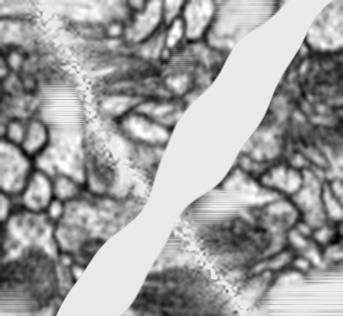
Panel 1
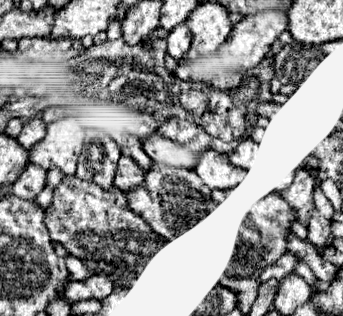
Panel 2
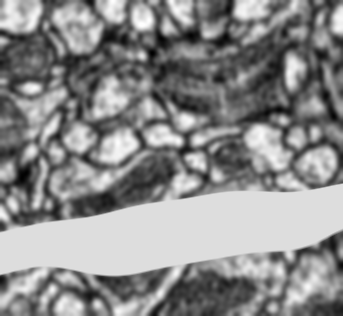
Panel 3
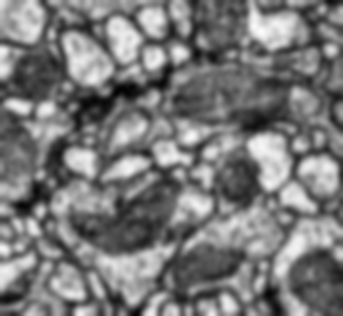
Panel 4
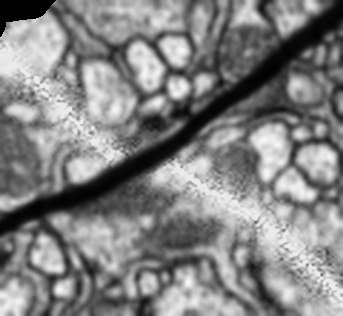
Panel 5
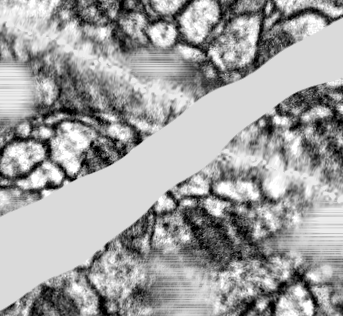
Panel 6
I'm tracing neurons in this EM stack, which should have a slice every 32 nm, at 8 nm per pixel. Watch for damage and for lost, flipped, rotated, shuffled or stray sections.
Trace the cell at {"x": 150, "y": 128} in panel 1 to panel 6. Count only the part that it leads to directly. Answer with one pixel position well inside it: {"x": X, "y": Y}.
{"x": 199, "y": 184}

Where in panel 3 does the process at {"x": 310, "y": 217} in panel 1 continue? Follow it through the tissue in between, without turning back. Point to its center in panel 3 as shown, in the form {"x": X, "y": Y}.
{"x": 56, "y": 154}

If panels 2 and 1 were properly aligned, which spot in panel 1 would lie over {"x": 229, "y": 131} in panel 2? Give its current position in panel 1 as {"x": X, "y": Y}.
{"x": 260, "y": 152}

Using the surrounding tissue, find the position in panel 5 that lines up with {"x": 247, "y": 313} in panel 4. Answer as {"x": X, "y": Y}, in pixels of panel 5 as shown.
{"x": 227, "y": 286}

